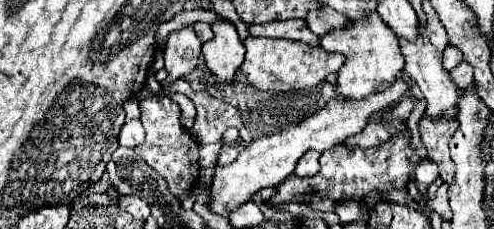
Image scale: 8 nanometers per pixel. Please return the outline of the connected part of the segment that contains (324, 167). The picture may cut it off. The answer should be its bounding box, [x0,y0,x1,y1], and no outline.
[271,130,415,206]

